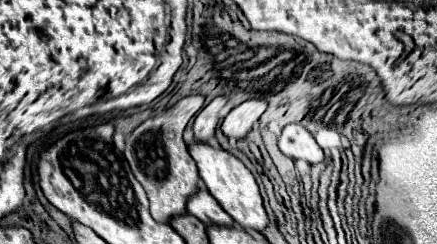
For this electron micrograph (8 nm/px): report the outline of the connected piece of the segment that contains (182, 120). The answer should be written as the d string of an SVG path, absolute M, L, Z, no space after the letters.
M194 94L178 100L166 114L154 116L144 120L128 138L126 138L126 150L124 156L130 162L130 168L138 182L144 186L148 200L150 200L150 212L154 220L168 222L170 218L186 212L186 200L198 190L198 170L196 162L192 160L188 146L182 140L182 132L188 124L188 120L204 106L204 96Z

